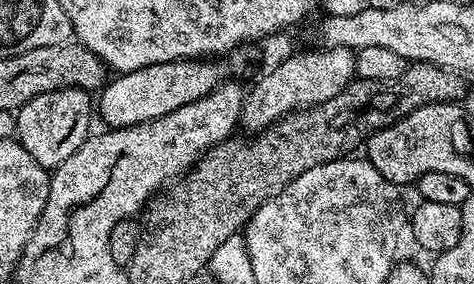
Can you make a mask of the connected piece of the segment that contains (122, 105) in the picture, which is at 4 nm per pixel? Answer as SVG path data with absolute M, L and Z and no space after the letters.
M210 58L178 59L161 65L149 65L145 69L125 71L116 74L97 95L97 111L103 114L108 128L128 127L145 121L153 121L157 117L165 117L165 113L173 113L173 109L181 109L181 105L189 105L189 101L197 101L224 82L223 67L219 61Z

